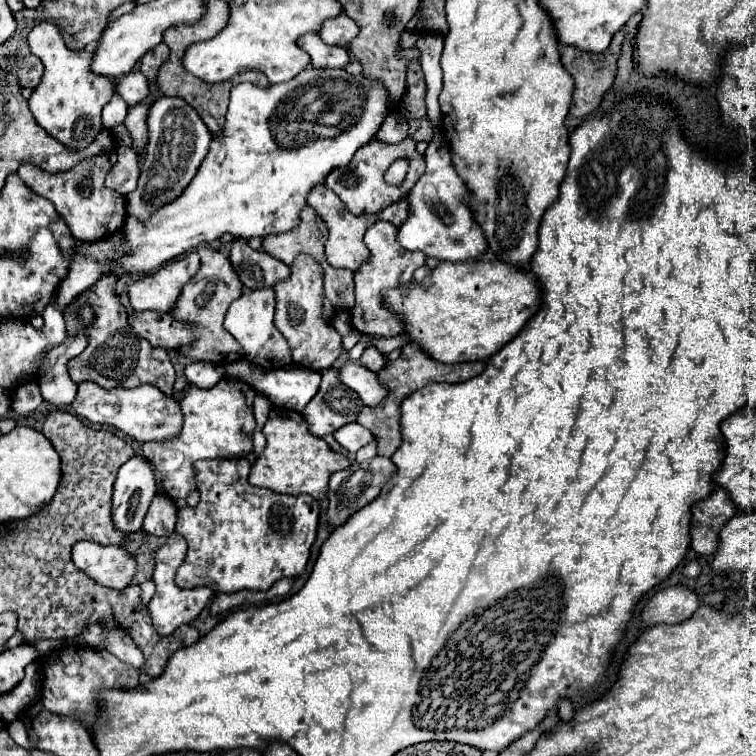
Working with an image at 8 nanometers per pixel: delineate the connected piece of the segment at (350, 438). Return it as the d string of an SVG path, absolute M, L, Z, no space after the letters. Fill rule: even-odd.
M353 422L349 426L343 426L333 436L349 452L357 452L361 446L365 446L365 444L369 444L373 440L373 434L365 426L357 424L357 422Z

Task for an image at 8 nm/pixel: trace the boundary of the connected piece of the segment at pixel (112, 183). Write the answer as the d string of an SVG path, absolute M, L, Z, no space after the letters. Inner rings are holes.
M119 146L117 148L117 164L111 168L111 172L105 178L105 186L109 186L111 190L119 192L119 194L129 194L131 190L135 190L137 186L137 178L139 178L139 162L137 156L131 148Z

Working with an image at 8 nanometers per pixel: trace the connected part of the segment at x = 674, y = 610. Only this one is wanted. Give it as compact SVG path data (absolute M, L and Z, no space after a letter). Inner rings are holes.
M673 586L659 590L643 608L645 624L679 624L693 616L693 612L701 606L701 598L687 586Z

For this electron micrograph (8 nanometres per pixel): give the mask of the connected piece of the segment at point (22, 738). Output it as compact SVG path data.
M13 720L13 722L9 724L9 734L11 734L11 738L13 738L19 746L25 746L27 750L31 750L29 740L27 740L27 730L25 730L25 726L23 726L21 722Z

